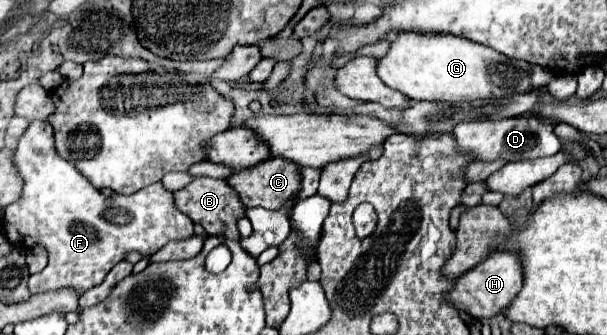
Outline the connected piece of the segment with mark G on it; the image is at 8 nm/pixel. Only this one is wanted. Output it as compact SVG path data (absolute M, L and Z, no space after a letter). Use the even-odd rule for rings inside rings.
M397 32L387 54L377 60L377 74L391 90L397 90L411 100L451 104L505 98L513 88L527 92L531 88L543 88L555 78L549 68L527 66L523 60L511 60L493 48L475 44L473 40L419 32Z

